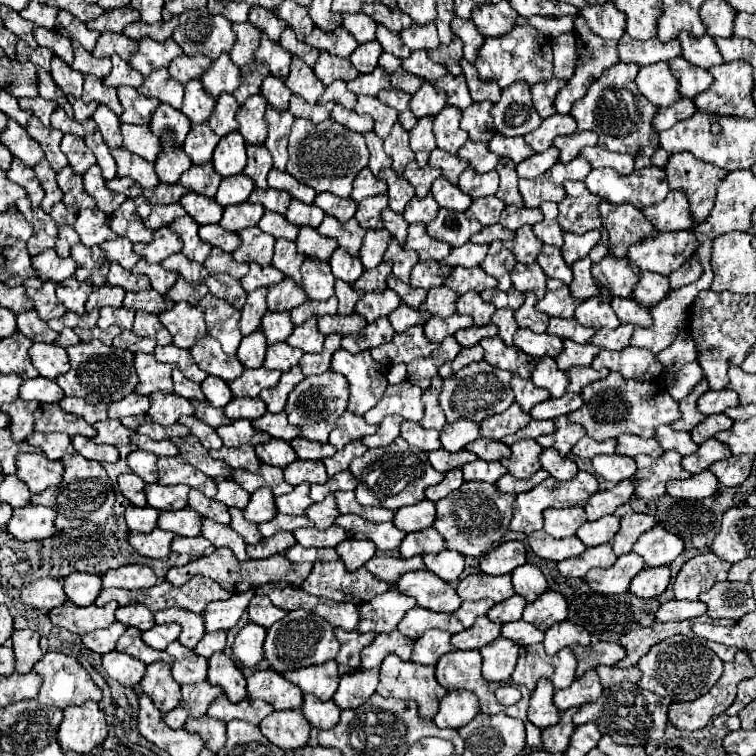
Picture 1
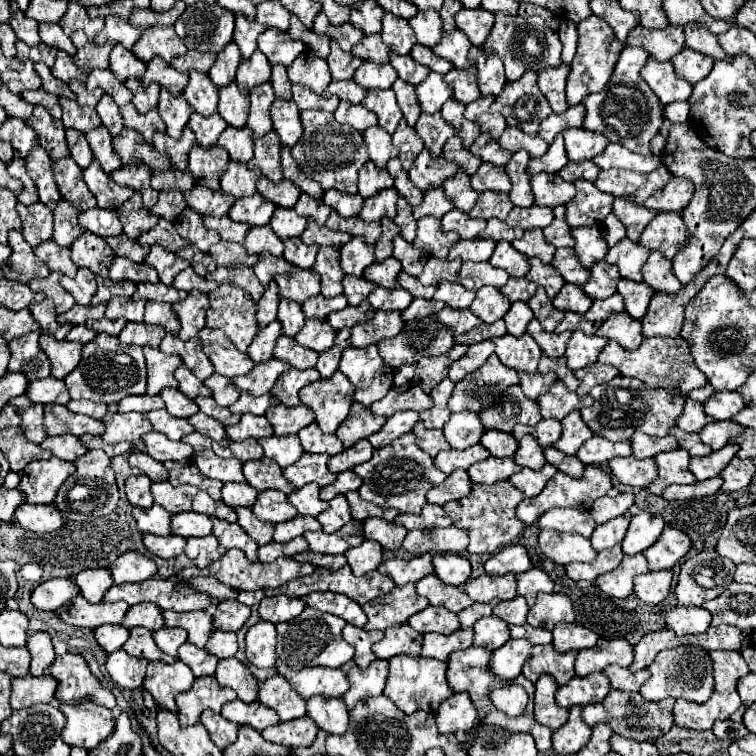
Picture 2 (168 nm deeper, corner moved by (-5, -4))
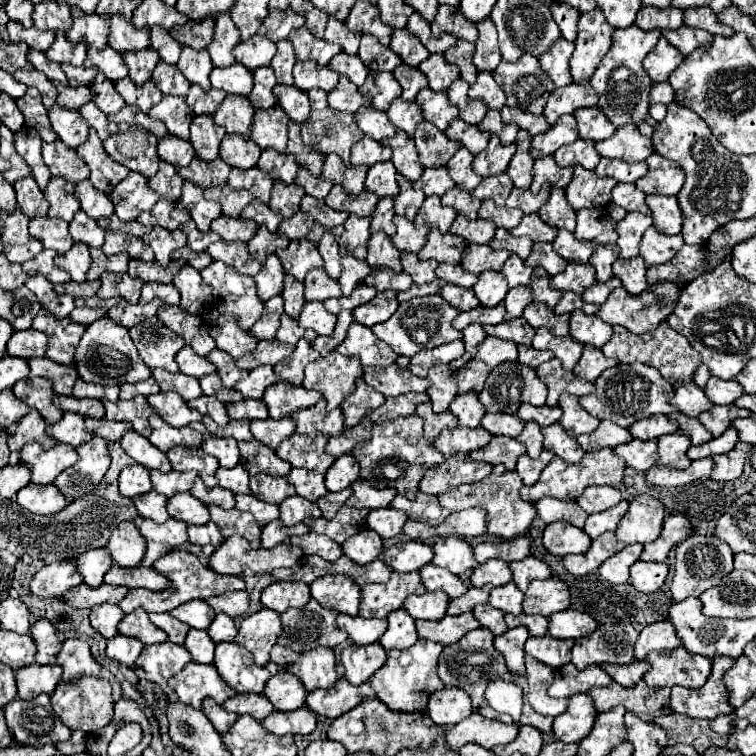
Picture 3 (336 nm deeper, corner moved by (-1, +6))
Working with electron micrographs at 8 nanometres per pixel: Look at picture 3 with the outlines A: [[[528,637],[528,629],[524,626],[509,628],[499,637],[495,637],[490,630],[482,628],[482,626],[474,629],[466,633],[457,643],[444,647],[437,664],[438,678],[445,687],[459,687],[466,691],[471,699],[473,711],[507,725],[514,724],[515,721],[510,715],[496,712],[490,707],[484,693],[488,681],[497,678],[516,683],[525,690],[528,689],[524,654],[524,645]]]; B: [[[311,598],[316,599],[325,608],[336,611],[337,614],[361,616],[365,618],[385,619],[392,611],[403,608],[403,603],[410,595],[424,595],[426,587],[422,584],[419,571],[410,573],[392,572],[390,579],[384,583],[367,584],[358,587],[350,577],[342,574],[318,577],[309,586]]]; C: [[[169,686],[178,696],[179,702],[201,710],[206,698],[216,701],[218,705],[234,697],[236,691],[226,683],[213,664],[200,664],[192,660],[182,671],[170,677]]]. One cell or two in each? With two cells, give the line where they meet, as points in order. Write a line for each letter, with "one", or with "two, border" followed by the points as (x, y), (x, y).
A: two, border (494, 636), (492, 640), (493, 646), (502, 657), (504, 664), (513, 673), (524, 675)
B: two, border (361, 587), (359, 590), (359, 615)
C: one

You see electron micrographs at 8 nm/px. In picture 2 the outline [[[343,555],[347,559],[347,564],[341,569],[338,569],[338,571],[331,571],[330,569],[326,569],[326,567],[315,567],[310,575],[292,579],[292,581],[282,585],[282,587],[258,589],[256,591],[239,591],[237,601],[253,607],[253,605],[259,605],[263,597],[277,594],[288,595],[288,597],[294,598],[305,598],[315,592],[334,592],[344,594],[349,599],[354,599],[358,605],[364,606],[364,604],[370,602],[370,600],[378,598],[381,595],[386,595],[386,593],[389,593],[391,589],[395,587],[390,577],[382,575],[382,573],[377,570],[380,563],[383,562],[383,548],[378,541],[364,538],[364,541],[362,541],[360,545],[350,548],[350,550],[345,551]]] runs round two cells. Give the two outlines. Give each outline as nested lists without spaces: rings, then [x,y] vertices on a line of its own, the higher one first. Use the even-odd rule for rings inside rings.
[[[366,538],[360,545],[350,548],[343,555],[347,559],[347,565],[350,565],[354,575],[357,576],[377,570],[383,562],[383,548],[380,543]]]
[[[346,564],[346,566],[338,569],[338,571],[331,571],[330,569],[326,569],[326,567],[315,567],[310,575],[292,579],[292,581],[282,585],[282,587],[258,589],[256,591],[239,591],[237,601],[253,607],[253,605],[259,605],[263,597],[274,596],[277,594],[288,595],[288,597],[294,598],[305,598],[309,594],[315,592],[334,592],[344,594],[349,599],[354,599],[358,605],[364,606],[364,604],[370,602],[370,600],[378,598],[381,595],[386,595],[386,593],[389,593],[394,587],[395,584],[392,579],[387,575],[382,575],[378,570],[370,571],[362,576],[357,576],[354,575],[350,565]]]

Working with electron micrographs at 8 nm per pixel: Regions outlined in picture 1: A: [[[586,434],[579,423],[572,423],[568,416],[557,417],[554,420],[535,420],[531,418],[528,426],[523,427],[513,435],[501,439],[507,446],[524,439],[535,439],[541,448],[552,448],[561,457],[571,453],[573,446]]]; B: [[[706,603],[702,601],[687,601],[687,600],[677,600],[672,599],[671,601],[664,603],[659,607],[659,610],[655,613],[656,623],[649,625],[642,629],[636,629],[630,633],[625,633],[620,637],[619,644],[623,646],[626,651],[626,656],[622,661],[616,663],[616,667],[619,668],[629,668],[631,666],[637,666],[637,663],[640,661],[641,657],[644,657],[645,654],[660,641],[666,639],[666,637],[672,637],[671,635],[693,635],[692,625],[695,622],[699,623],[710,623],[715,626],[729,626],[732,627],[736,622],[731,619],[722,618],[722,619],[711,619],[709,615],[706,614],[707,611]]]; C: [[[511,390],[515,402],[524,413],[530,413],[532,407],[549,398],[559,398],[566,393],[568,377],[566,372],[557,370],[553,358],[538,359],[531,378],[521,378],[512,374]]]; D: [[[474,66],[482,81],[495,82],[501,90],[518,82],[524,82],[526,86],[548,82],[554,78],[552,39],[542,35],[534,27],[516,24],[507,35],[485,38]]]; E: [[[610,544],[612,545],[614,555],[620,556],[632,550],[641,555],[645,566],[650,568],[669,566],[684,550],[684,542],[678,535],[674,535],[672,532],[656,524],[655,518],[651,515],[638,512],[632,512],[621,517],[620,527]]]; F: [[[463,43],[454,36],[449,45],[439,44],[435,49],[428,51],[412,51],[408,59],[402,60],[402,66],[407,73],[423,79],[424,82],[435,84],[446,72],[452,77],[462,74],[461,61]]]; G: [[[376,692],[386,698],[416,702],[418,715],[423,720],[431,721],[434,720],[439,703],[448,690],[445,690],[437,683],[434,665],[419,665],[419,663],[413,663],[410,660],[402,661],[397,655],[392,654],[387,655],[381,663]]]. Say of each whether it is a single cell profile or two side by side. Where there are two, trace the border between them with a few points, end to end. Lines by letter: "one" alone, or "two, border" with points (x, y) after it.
A: two, border (554, 420), (554, 429), (550, 433), (542, 434), (536, 439)
B: two, border (705, 614), (687, 620), (656, 622)
C: two, border (531, 378), (530, 380), (535, 386), (543, 387), (551, 397)
D: one
E: two, border (656, 526), (649, 528), (632, 545), (632, 549)
F: two, border (428, 52), (428, 55), (446, 71)
G: one

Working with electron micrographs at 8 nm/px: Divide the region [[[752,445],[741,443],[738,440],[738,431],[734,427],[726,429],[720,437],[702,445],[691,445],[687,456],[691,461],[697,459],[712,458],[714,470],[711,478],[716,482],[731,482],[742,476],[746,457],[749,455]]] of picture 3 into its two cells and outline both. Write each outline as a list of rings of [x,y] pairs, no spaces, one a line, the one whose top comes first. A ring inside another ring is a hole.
[[[731,426],[726,429],[726,432],[721,433],[720,437],[713,438],[711,441],[702,443],[702,445],[691,445],[687,456],[691,461],[712,458],[712,456],[718,456],[734,449],[738,443],[738,431]]]
[[[739,442],[734,449],[712,456],[714,470],[711,478],[716,482],[731,482],[742,476],[744,471],[746,457],[749,455],[752,445]]]

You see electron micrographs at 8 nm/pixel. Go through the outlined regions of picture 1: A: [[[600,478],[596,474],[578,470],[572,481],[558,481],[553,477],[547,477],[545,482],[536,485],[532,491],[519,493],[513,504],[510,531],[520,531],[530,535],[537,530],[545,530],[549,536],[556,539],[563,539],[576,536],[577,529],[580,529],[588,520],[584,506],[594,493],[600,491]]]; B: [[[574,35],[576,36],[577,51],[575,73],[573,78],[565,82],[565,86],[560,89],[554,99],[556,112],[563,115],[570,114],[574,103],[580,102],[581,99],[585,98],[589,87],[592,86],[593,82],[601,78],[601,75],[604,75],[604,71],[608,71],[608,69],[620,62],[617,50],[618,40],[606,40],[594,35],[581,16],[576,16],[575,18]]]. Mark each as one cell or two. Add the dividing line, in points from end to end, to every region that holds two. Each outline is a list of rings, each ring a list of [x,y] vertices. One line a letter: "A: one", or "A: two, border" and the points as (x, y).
A: two, border (583, 508), (578, 506), (545, 508), (542, 511), (543, 529)
B: one

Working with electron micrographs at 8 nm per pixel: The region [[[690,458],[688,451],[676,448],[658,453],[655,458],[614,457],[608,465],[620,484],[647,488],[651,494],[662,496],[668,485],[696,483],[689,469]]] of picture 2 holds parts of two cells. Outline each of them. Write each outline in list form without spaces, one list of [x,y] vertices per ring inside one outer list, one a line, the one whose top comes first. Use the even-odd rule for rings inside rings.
[[[682,448],[656,454],[658,476],[649,483],[647,490],[655,496],[662,496],[664,488],[668,485],[696,483],[697,479],[689,469],[690,458],[688,451]]]
[[[614,457],[610,459],[609,469],[612,475],[626,486],[647,488],[658,476],[655,458],[636,459],[636,457]]]

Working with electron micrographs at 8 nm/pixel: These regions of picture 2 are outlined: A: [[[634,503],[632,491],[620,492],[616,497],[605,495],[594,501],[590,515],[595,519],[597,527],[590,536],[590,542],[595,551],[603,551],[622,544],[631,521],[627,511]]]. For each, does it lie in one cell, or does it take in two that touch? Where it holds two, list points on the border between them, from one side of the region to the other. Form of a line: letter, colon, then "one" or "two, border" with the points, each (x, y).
A: two, border (626, 514), (614, 516), (597, 525)

